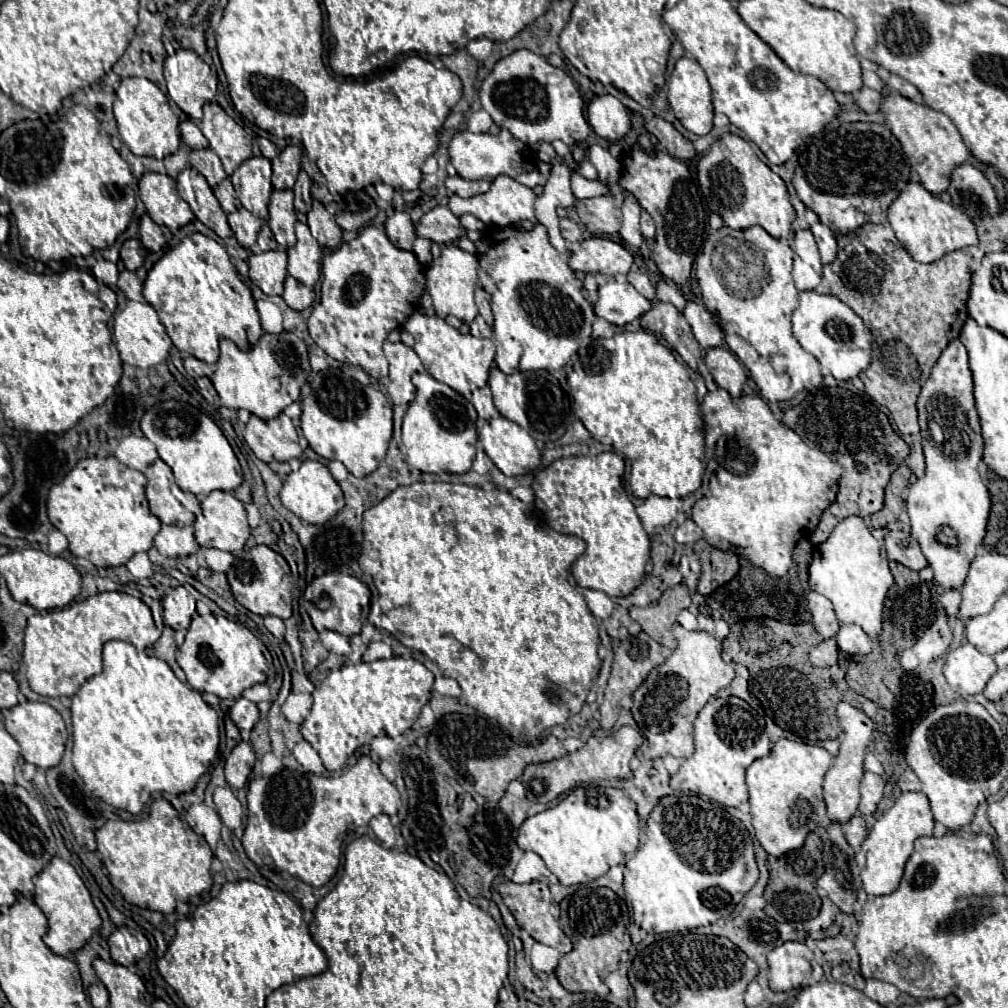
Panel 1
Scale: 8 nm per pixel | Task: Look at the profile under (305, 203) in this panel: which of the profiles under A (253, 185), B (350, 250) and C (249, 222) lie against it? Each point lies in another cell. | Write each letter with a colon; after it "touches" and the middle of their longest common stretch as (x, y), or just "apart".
A: apart
B: apart
C: apart

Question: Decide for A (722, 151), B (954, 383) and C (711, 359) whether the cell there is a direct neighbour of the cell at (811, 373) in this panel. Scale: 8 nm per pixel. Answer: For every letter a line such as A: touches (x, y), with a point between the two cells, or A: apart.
A: touches (750, 227)
B: apart
C: touches (737, 359)

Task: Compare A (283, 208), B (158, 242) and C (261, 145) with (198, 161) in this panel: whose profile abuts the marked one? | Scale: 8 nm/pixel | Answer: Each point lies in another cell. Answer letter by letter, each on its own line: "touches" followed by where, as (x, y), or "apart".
A: apart
B: apart
C: apart

